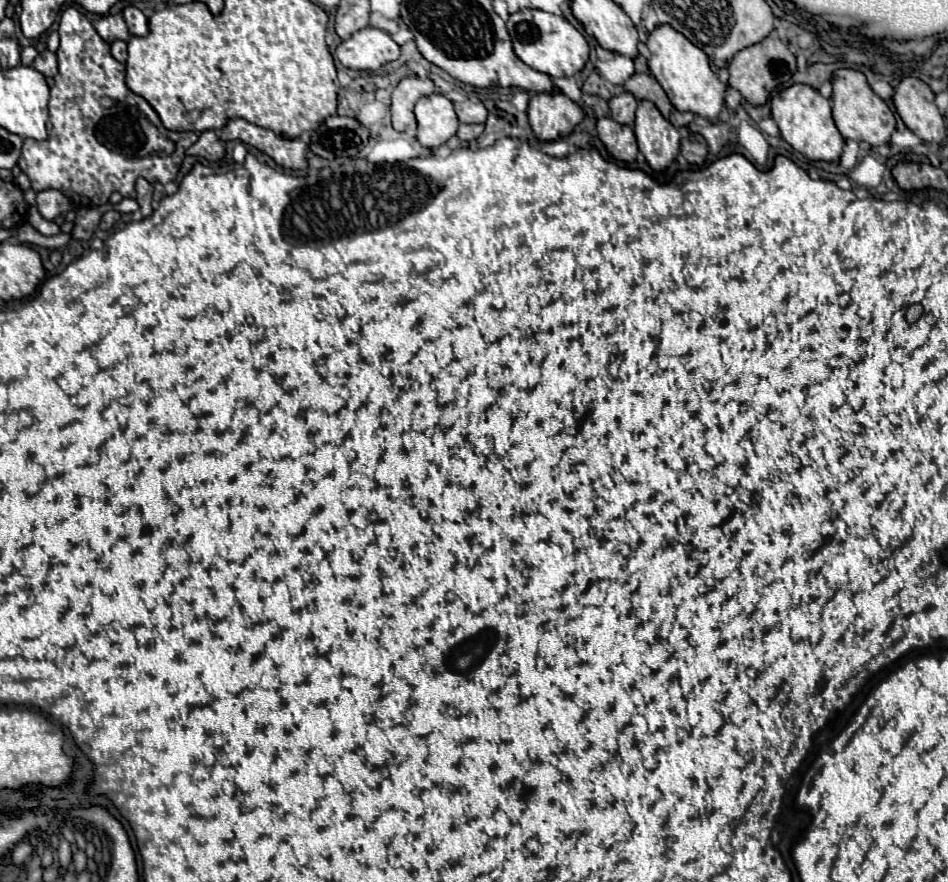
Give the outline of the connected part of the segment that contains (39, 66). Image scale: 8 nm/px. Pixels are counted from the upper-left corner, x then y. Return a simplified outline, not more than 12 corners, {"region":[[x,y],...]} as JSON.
{"region":[[49,49],[35,57],[33,67],[45,77],[57,75],[57,55]]}

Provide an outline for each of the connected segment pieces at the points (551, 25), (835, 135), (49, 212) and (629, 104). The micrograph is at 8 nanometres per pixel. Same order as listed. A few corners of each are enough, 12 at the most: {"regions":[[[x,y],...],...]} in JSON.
{"regions":[[[541,9],[507,19],[515,55],[551,77],[589,59],[587,39]],[[793,83],[771,99],[781,137],[811,161],[841,157],[831,103]],[[59,191],[37,193],[37,207],[49,221],[57,221],[71,207]],[[621,91],[609,99],[611,117],[633,125],[637,99]]]}

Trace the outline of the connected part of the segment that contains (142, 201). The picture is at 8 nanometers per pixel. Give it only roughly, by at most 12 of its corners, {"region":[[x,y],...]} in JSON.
{"region":[[137,179],[137,203],[143,217],[151,215],[153,185]]}

